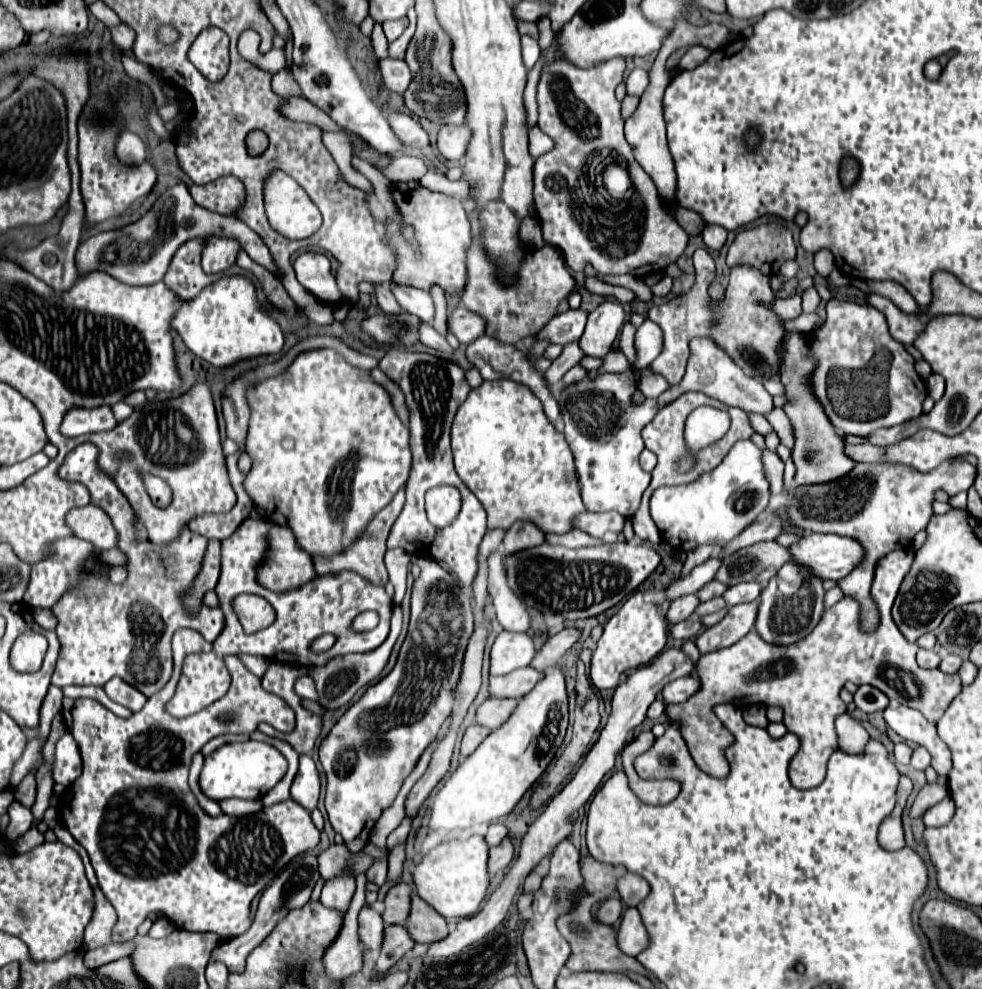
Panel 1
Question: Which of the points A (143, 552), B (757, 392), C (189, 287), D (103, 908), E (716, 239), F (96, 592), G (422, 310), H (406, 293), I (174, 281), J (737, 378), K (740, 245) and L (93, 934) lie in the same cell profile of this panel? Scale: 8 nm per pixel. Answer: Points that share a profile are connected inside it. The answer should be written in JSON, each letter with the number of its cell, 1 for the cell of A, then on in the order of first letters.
{"A":1,"B":2,"C":3,"D":4,"E":5,"F":1,"G":6,"H":6,"I":3,"J":2,"K":7,"L":4}

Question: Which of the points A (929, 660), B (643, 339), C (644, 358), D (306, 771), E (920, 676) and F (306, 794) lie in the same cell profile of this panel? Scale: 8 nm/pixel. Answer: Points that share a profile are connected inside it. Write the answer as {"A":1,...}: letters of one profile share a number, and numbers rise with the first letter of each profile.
{"A":1,"B":2,"C":2,"D":3,"E":4,"F":3}

